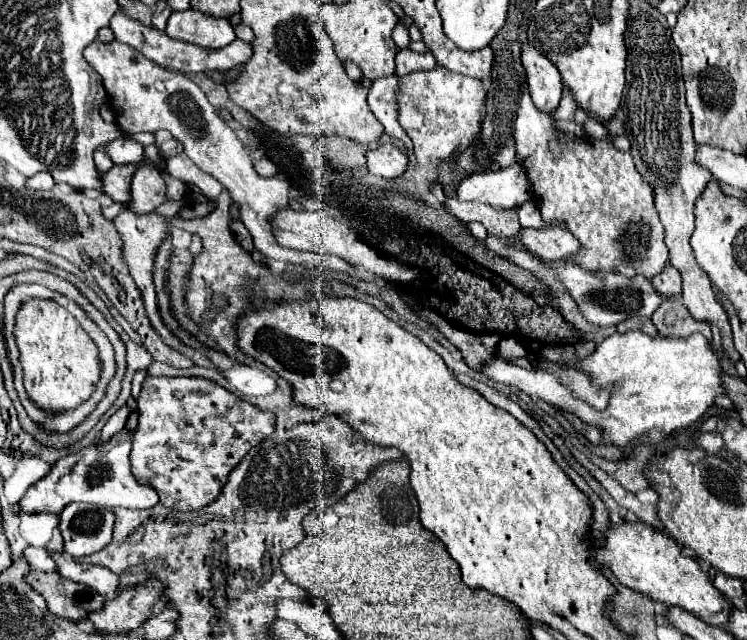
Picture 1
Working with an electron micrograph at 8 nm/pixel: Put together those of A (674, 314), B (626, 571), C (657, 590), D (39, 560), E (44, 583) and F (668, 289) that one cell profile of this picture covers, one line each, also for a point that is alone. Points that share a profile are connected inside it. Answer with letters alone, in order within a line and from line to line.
A
B C
D
E
F

